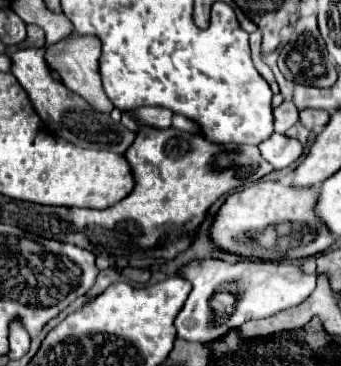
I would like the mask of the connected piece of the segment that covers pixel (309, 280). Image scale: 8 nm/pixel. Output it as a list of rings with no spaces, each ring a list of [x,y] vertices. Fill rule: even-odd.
[[[202,258],[202,260],[190,260],[182,268],[178,268],[176,274],[178,274],[178,278],[188,280],[192,284],[192,290],[190,290],[174,326],[178,330],[178,338],[186,338],[186,340],[194,340],[194,342],[218,340],[230,328],[236,328],[252,318],[268,318],[282,310],[294,308],[300,302],[304,302],[316,286],[316,278],[312,274],[306,274],[302,270],[302,266],[286,262],[286,260],[276,262],[276,260],[242,258],[238,262],[226,262],[220,258]],[[228,282],[234,282],[238,286],[240,298],[238,298],[234,312],[224,322],[218,322],[214,318],[210,298],[222,284],[228,284]]]

